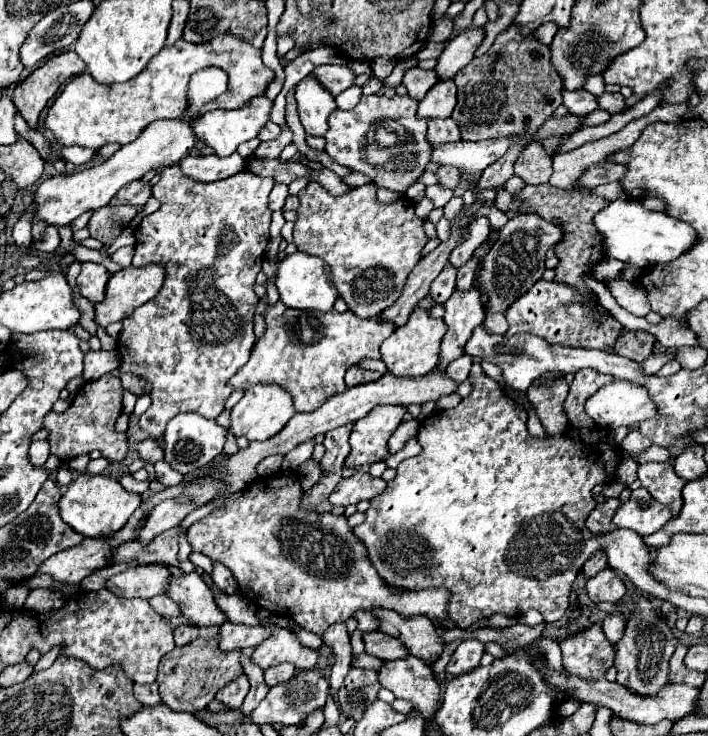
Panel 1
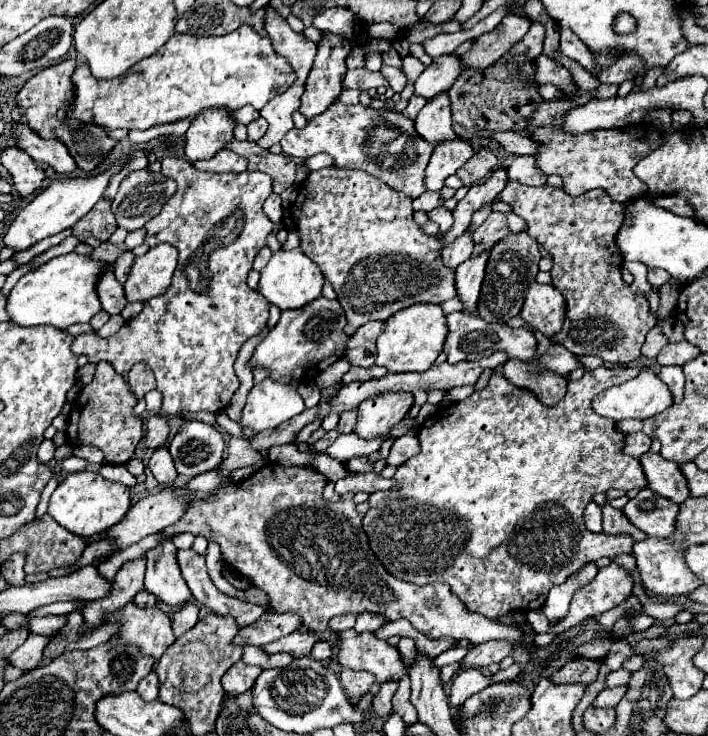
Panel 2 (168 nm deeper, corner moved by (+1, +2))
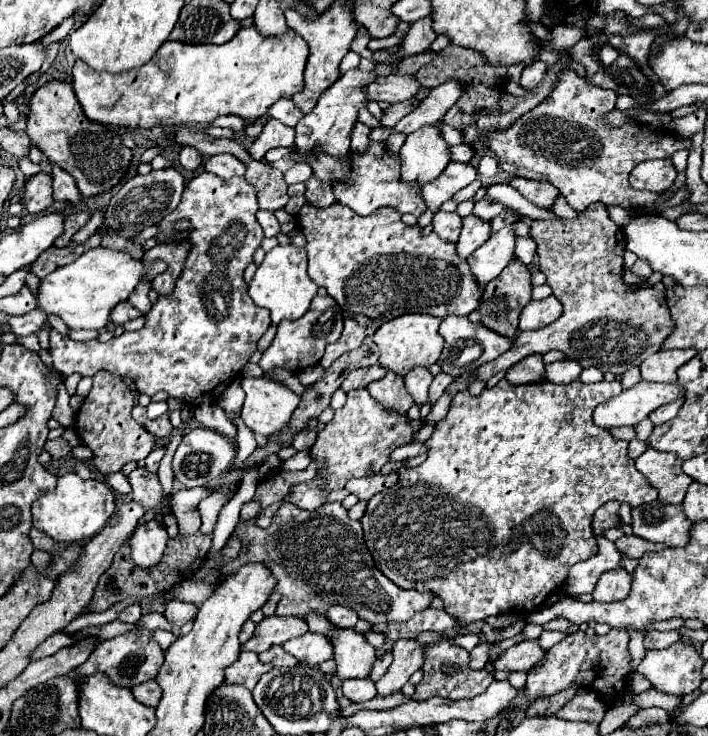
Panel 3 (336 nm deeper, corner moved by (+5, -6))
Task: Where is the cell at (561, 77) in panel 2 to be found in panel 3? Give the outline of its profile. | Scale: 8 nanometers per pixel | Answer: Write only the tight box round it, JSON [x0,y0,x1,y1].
[518,61,546,89]

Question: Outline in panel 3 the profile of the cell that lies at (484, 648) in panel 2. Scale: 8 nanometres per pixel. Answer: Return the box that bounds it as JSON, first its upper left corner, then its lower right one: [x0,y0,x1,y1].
[496,639,546,671]

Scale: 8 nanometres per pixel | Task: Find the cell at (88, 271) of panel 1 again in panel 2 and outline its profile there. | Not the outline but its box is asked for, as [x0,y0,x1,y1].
[96,267,126,315]

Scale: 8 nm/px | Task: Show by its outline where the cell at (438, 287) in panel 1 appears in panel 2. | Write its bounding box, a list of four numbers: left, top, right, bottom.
[442,231,474,269]

